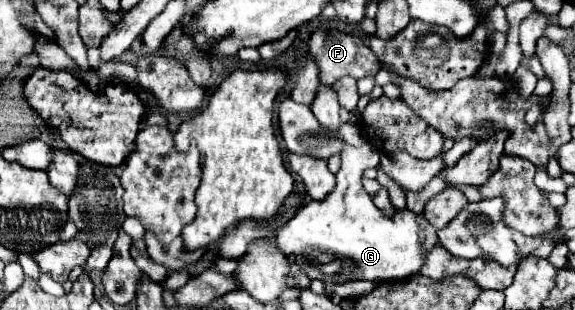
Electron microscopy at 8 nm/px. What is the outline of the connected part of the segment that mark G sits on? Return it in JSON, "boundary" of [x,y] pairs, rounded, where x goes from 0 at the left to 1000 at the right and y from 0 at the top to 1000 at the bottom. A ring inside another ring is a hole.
{"boundary":[[[555,268],[551,281],[551,313],[544,326],[544,371],[558,397],[558,410],[583,442],[597,481],[593,481],[593,545],[586,552],[586,603],[558,648],[537,648],[530,655],[510,706],[503,706],[485,745],[482,745],[482,784],[485,803],[496,823],[513,816],[517,848],[523,855],[527,881],[541,900],[558,900],[562,913],[600,913],[600,906],[621,906],[621,900],[638,900],[638,906],[690,906],[704,900],[715,887],[725,887],[736,861],[736,835],[743,810],[750,810],[760,784],[760,739],[743,713],[736,687],[718,687],[715,674],[687,674],[683,694],[670,694],[659,674],[652,674],[645,635],[631,610],[631,555],[659,529],[659,487],[649,481],[642,461],[631,461],[624,474],[614,474],[600,461],[600,448],[590,435],[590,332],[583,300],[576,300],[576,281],[565,281]],[[729,745],[739,752],[739,777],[729,777]]]}

